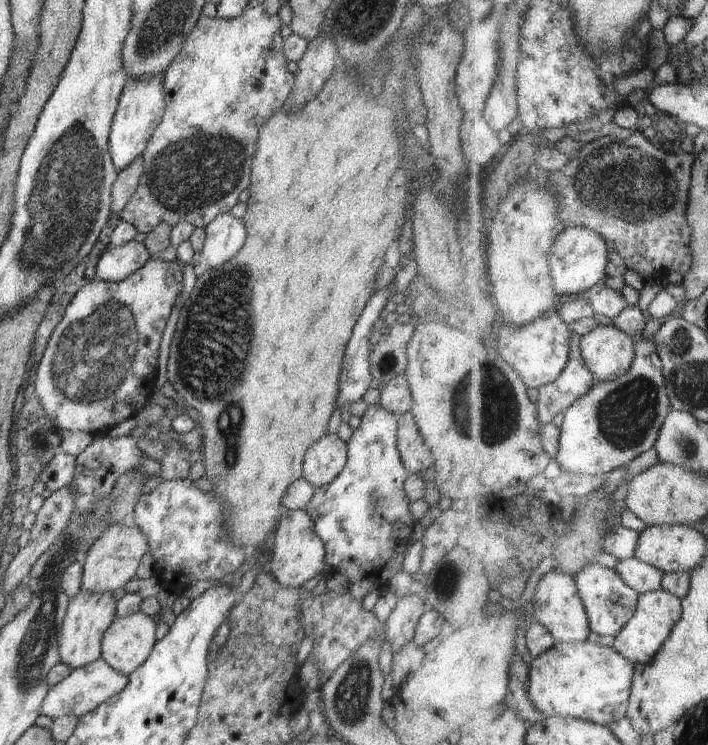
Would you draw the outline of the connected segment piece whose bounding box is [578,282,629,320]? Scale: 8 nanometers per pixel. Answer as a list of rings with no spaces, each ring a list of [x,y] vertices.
[[[602,282],[578,298],[588,300],[595,313],[612,320],[615,320],[629,306],[622,292],[606,288]]]

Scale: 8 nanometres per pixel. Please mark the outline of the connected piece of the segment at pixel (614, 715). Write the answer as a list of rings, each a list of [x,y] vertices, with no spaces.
[[[557,643],[552,651],[546,655],[535,658],[529,670],[530,695],[544,714],[548,716],[560,716],[589,721],[604,727],[610,727],[620,723],[628,713],[631,697],[635,684],[637,665],[632,664],[623,653],[616,651],[614,647],[584,643]]]

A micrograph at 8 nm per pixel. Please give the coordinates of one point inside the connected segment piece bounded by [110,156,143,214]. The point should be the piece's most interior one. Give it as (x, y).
(127, 180)

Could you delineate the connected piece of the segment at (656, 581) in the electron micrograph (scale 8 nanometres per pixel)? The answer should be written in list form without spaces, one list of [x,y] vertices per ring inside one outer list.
[[[640,558],[624,560],[620,562],[616,570],[624,581],[640,594],[663,589],[666,573],[655,565],[643,562]]]

